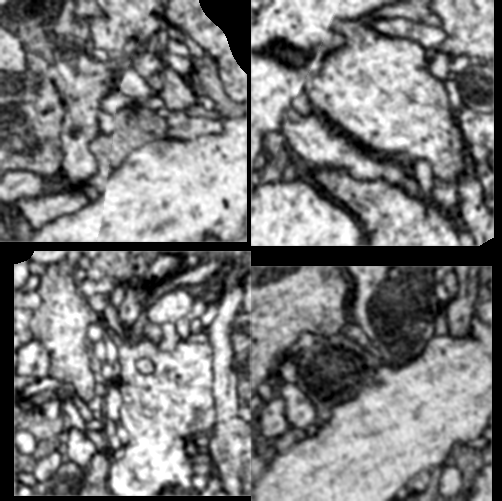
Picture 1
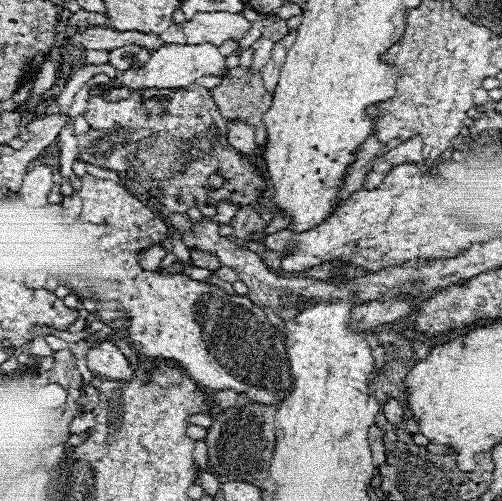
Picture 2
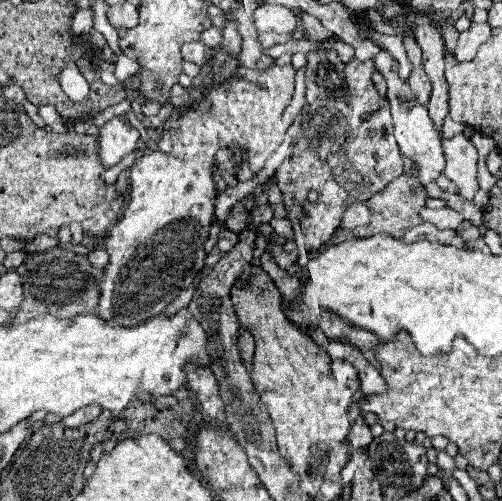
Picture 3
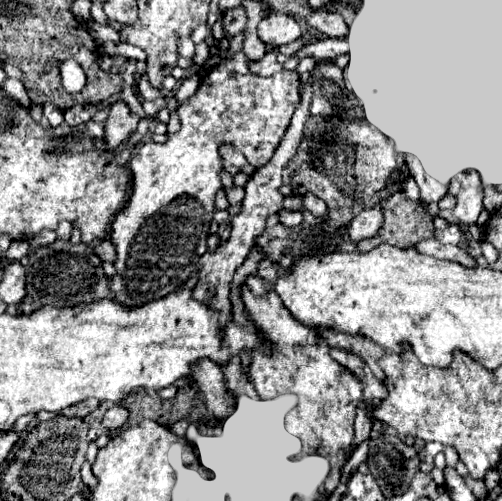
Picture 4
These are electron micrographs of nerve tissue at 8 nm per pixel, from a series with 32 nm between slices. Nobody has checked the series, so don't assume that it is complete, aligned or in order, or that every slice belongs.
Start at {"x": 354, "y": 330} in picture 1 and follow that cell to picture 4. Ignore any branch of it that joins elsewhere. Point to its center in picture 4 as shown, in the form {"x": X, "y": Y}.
{"x": 104, "y": 248}

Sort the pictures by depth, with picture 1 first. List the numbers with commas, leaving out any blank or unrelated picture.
1, 4, 2, 3

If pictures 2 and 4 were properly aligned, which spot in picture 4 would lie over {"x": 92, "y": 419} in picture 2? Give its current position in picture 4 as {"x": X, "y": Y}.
{"x": 56, "y": 122}

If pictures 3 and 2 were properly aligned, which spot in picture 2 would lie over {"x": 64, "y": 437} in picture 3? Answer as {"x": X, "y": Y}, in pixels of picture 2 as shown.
{"x": 395, "y": 466}

